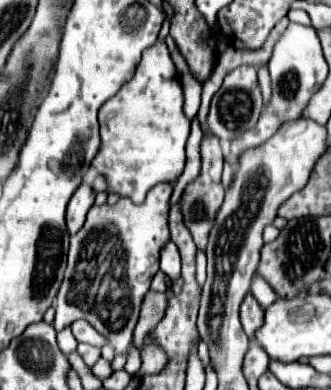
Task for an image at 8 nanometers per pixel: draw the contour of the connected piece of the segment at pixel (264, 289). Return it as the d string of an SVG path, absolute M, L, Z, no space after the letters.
M253 278L253 286L251 286L251 294L257 298L257 302L267 308L269 304L273 304L277 300L277 294L273 294L273 288L269 284L263 282L263 278Z

